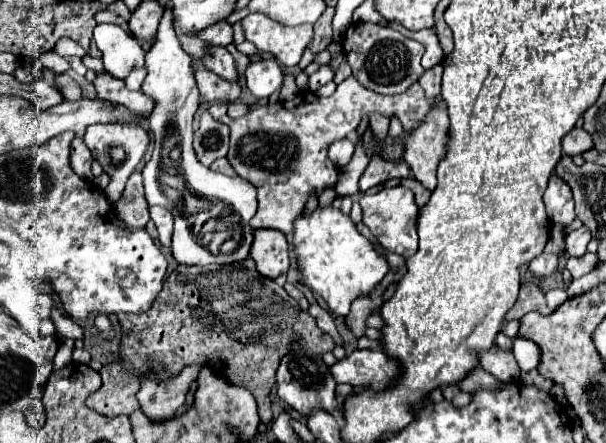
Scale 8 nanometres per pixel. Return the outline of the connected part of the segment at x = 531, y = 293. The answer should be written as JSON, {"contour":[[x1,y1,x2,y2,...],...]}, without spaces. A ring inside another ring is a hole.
{"contour":[[524,284,521,286,519,296,512,310,508,312,506,320,519,320,524,314,532,312,532,310,536,310,544,316,551,314,551,310,548,310,548,306,544,302,544,294,542,294,540,286,538,284]]}

